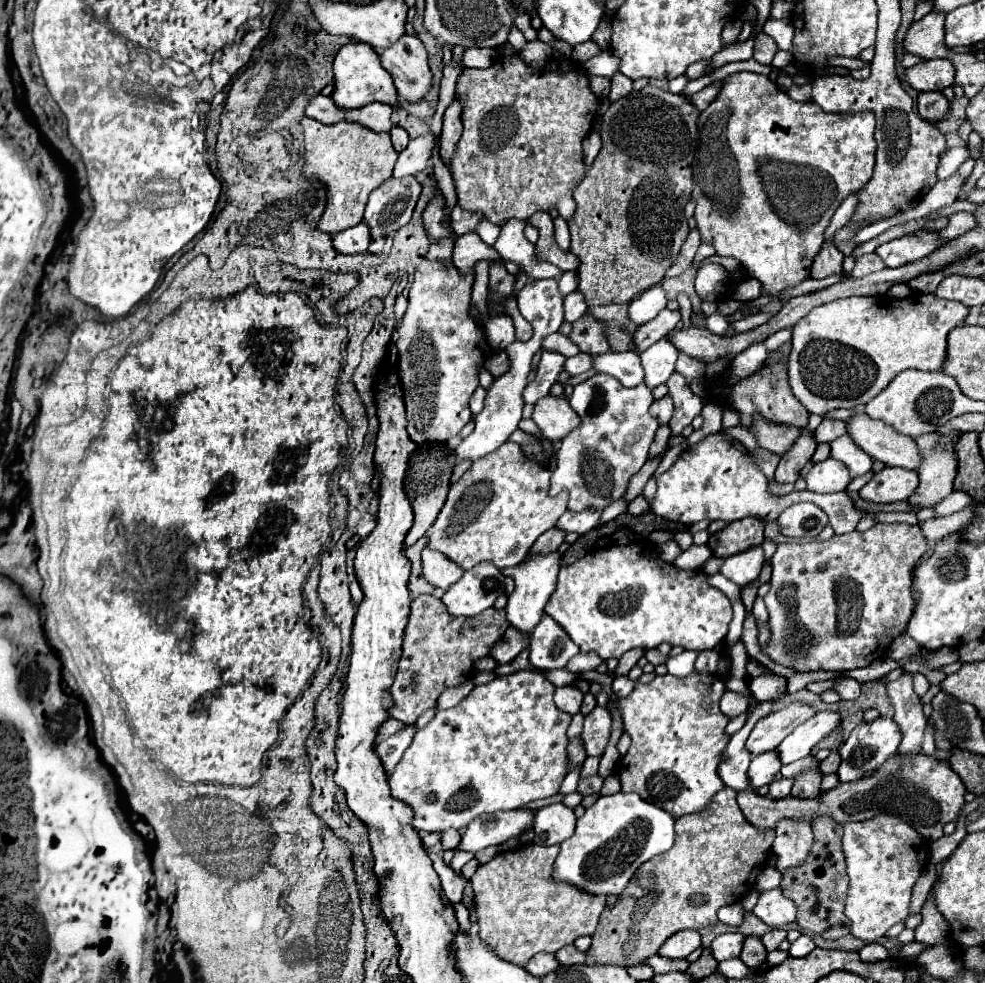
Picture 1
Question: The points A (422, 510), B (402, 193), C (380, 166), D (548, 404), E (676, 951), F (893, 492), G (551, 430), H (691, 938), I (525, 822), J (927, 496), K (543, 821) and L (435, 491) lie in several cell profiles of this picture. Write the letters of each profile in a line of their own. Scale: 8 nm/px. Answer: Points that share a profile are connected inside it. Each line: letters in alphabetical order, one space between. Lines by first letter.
A L
B
C
D G
E H
F
I
J
K

